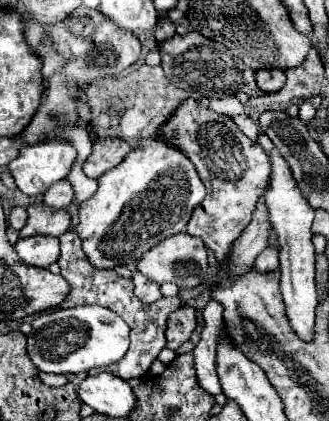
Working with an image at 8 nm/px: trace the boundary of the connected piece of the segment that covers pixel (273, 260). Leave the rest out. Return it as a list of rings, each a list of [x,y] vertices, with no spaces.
[[[266,248],[254,262],[254,268],[258,272],[270,272],[270,270],[276,270],[278,268],[278,250],[276,248]]]

